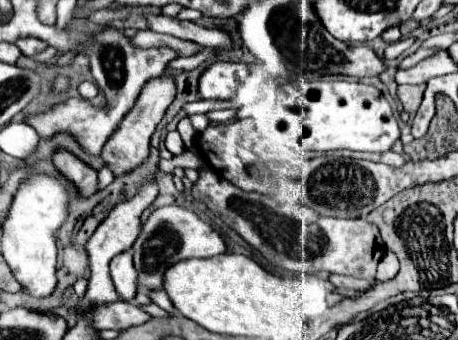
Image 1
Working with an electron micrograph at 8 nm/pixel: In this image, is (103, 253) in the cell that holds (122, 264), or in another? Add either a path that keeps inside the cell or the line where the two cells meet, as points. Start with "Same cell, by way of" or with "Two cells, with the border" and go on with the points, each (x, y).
Two cells, with the border (119, 299), (114, 283), (111, 281), (109, 265), (114, 256), (121, 254), (123, 251), (131, 249)

